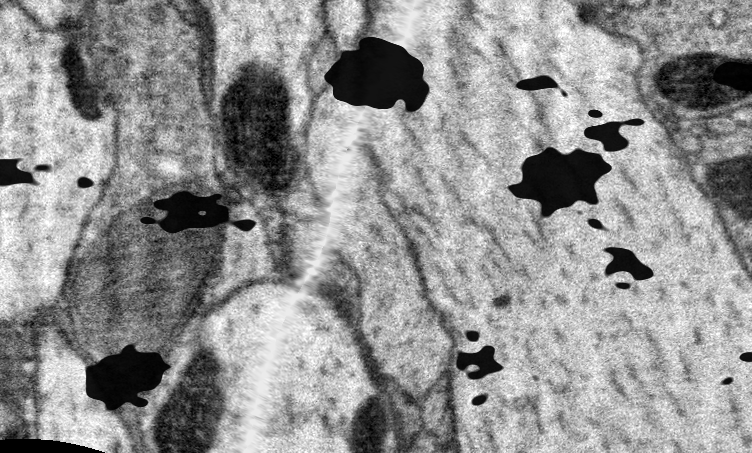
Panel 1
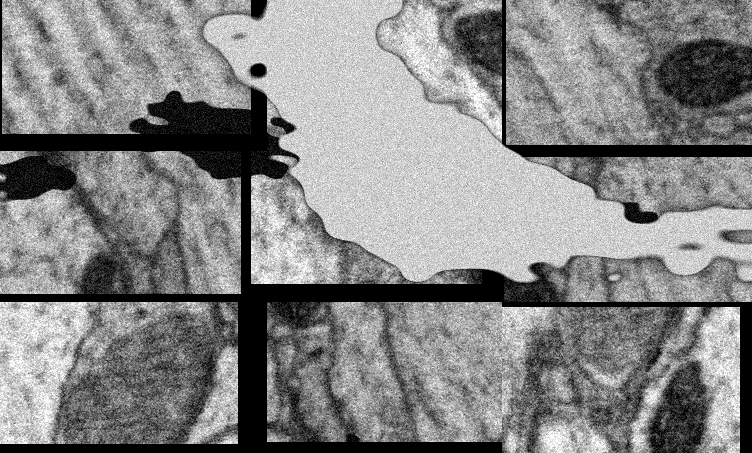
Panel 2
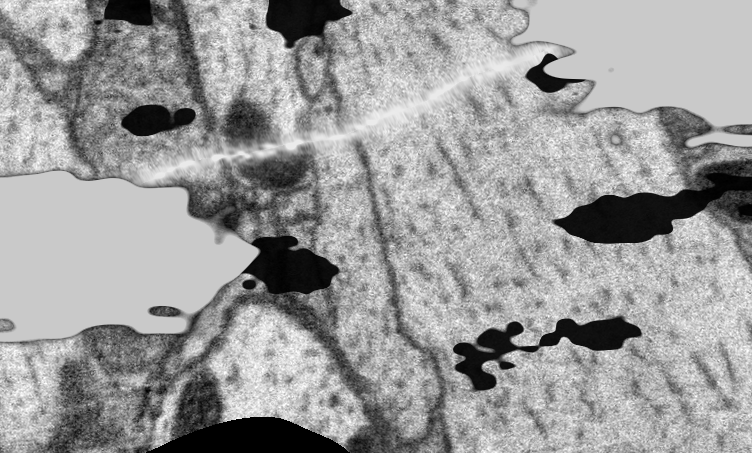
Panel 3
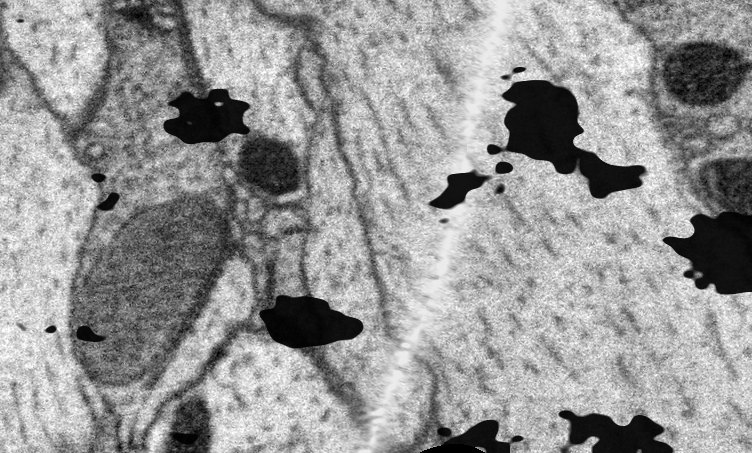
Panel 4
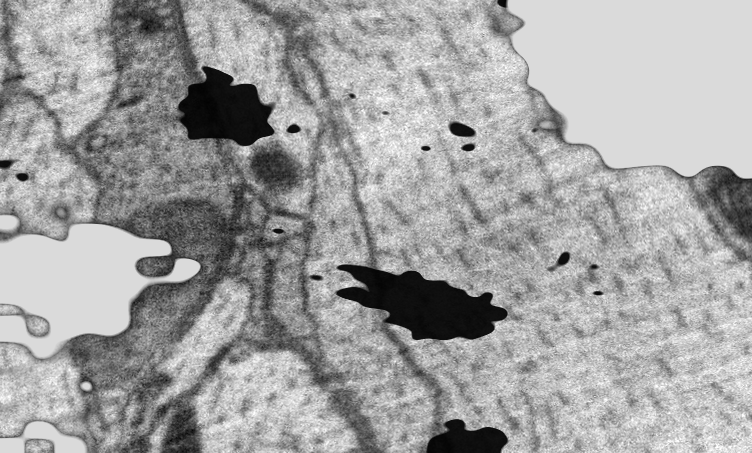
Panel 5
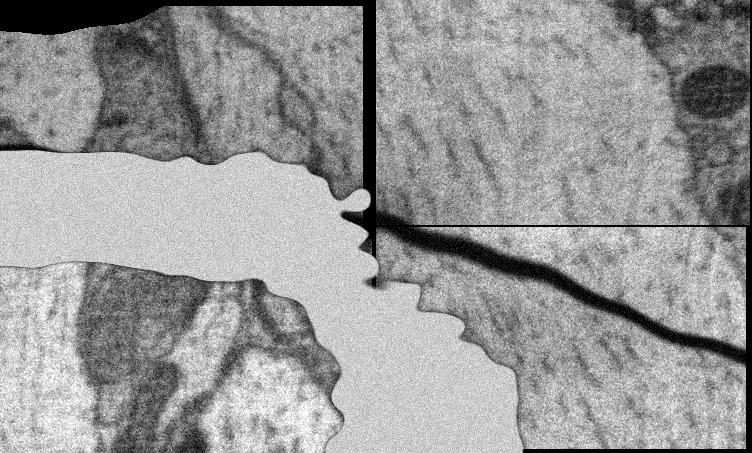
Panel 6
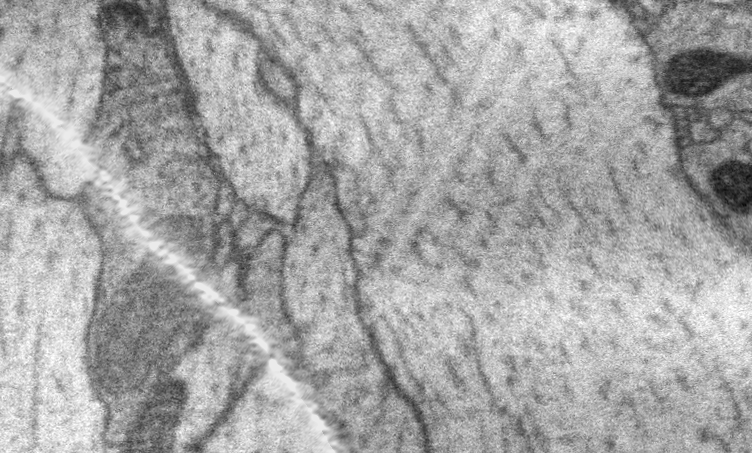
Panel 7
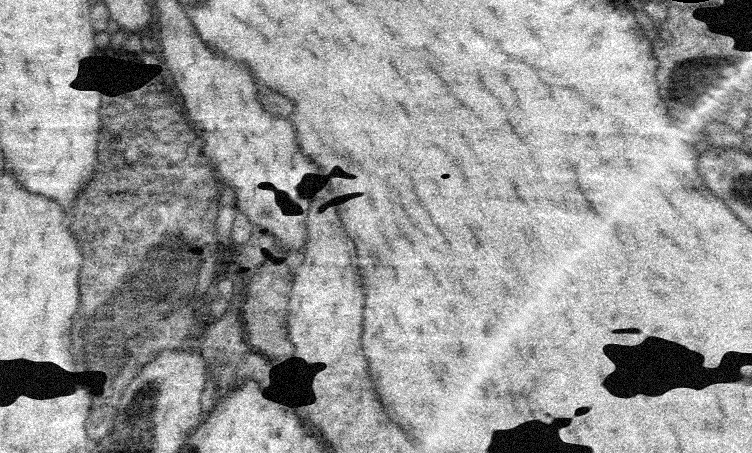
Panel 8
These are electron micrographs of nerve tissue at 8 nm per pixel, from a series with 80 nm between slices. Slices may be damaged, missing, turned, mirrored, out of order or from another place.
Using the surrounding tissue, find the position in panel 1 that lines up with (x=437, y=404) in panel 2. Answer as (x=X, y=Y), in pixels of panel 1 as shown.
(x=437, y=259)

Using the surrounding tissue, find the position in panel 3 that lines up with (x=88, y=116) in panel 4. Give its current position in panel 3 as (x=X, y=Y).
(x=76, y=113)

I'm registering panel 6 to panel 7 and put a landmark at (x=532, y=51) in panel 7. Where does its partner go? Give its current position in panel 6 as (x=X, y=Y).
(x=534, y=68)

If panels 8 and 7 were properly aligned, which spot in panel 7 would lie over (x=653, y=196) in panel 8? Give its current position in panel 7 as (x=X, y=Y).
(x=643, y=196)

